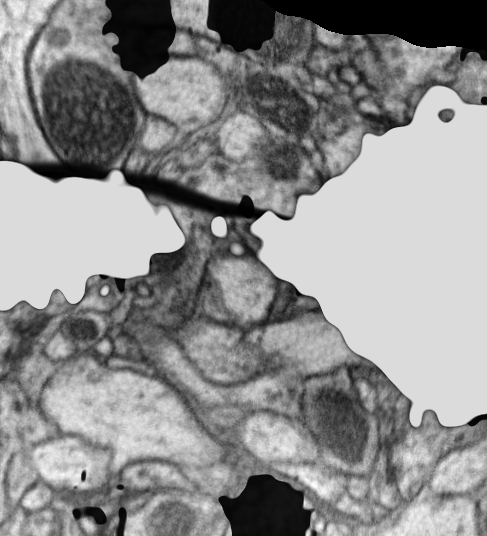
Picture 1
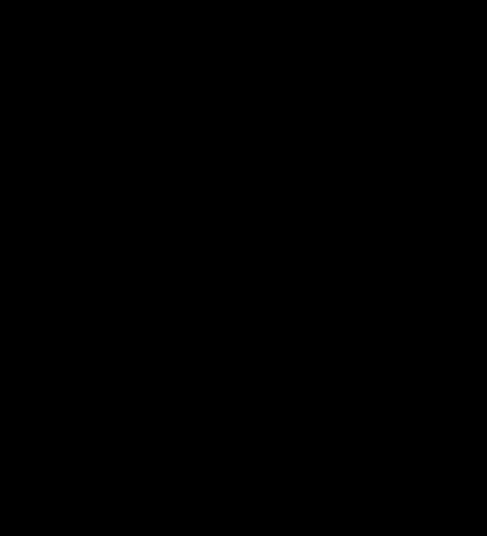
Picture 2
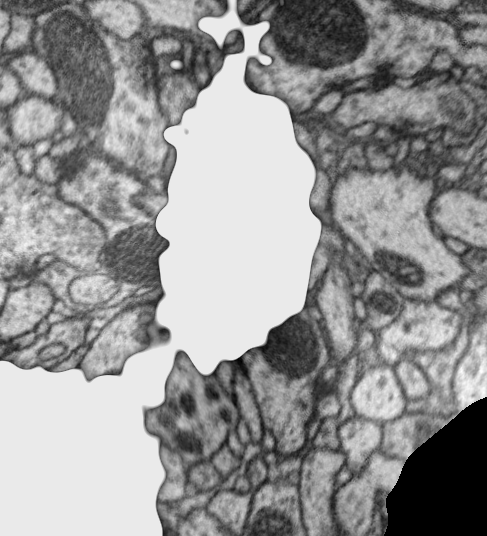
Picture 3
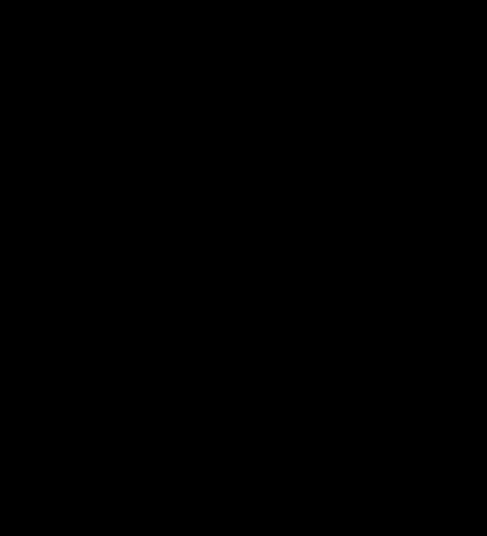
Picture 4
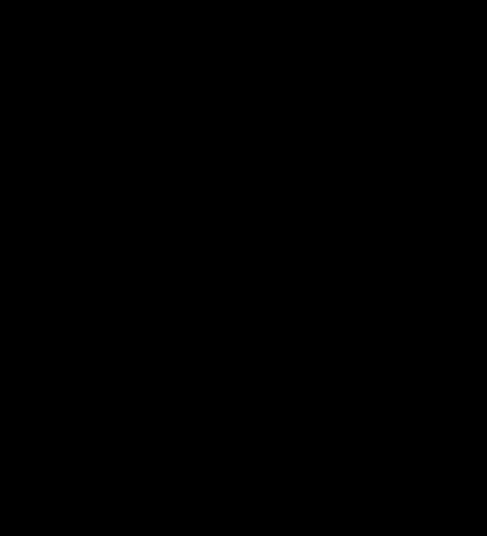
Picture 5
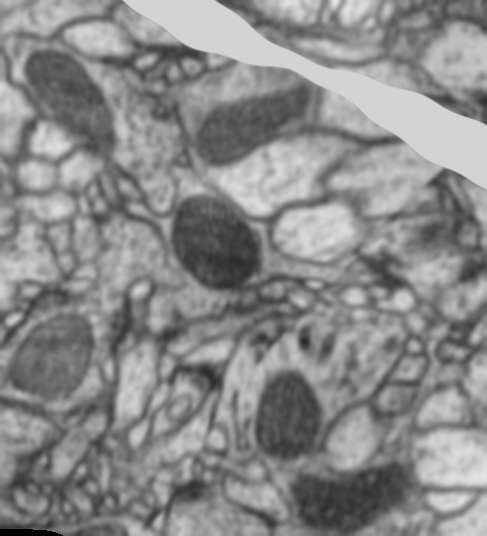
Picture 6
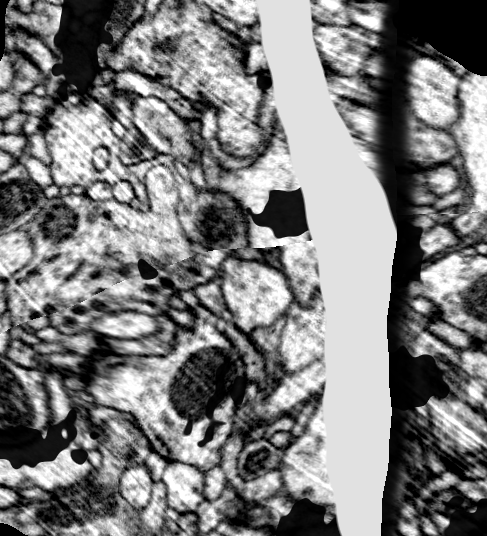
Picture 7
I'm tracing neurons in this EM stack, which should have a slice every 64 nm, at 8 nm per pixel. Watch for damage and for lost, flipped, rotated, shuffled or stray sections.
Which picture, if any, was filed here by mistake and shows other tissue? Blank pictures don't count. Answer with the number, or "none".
none

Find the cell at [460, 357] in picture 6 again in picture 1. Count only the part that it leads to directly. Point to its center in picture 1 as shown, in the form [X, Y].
[137, 160]

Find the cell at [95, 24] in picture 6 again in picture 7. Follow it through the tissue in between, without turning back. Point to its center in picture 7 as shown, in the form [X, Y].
[431, 85]

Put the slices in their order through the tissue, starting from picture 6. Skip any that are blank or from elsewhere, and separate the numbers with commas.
6, 3, 7, 1

